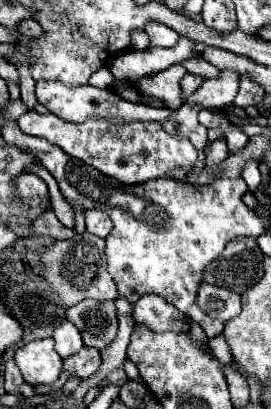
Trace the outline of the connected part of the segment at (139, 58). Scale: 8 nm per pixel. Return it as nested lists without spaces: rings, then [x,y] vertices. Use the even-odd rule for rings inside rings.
[[[181,37],[179,43],[171,49],[155,47],[155,49],[145,49],[145,51],[137,51],[137,49],[121,51],[109,65],[109,71],[117,79],[147,77],[151,73],[165,71],[167,67],[181,63],[183,59],[189,59],[189,57],[195,57],[193,41]]]

